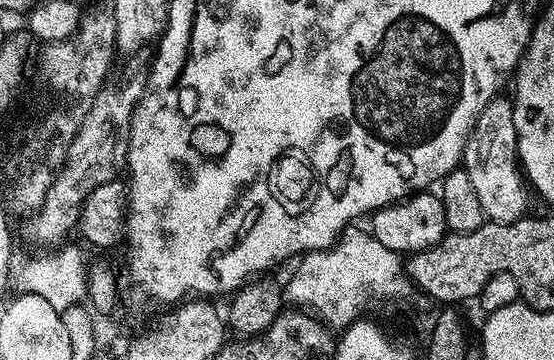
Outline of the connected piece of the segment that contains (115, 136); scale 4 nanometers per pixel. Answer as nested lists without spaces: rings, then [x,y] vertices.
[[[131,61],[127,65],[127,74],[116,85],[111,84],[104,84],[97,91],[89,115],[85,115],[73,143],[67,148],[63,168],[49,187],[45,203],[34,214],[35,233],[41,240],[51,241],[47,243],[66,242],[66,237],[78,226],[79,208],[85,203],[87,196],[101,187],[101,183],[109,183],[120,176],[121,162],[127,156],[131,116],[147,85],[147,78],[141,69],[139,73],[138,63]]]

